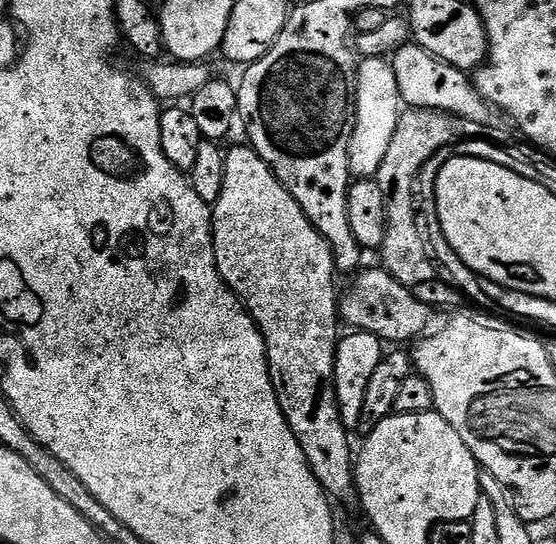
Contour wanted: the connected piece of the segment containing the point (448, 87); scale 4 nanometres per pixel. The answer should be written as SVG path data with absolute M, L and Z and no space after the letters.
M406 44L392 55L391 65L395 80L399 84L402 103L414 110L442 110L448 114L463 116L463 120L475 120L490 131L501 130L507 126L502 110L496 110L477 90L474 79L468 73L435 56L431 56L423 47Z

